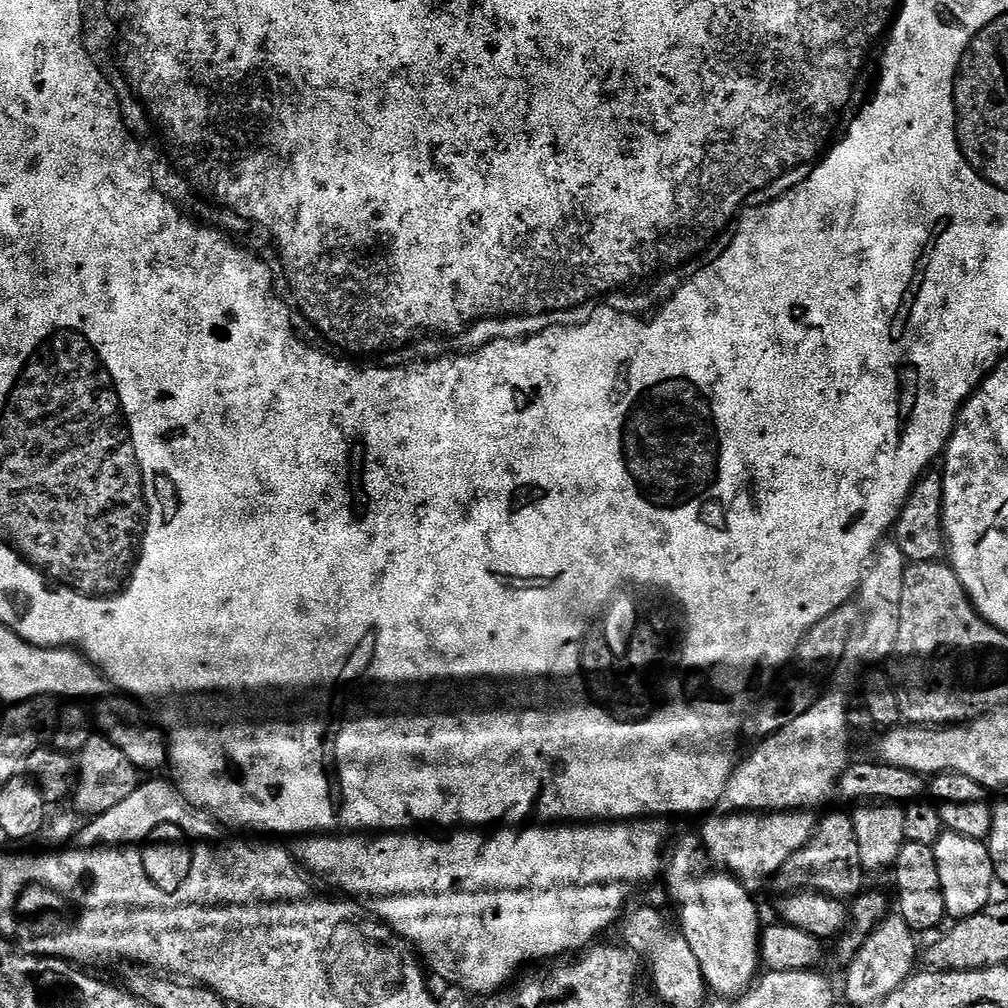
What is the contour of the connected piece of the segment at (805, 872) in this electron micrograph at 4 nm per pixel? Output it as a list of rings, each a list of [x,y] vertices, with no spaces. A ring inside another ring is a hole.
[[[847,811],[821,815],[812,836],[781,866],[778,881],[784,890],[812,889],[833,898],[855,898],[865,887],[866,871],[858,858],[852,817]]]

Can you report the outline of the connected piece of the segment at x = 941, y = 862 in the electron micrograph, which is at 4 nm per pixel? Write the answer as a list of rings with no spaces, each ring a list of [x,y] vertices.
[[[945,830],[934,842],[932,857],[936,859],[944,910],[953,921],[965,920],[967,916],[978,914],[993,899],[994,873],[987,843],[963,836],[961,832]]]

